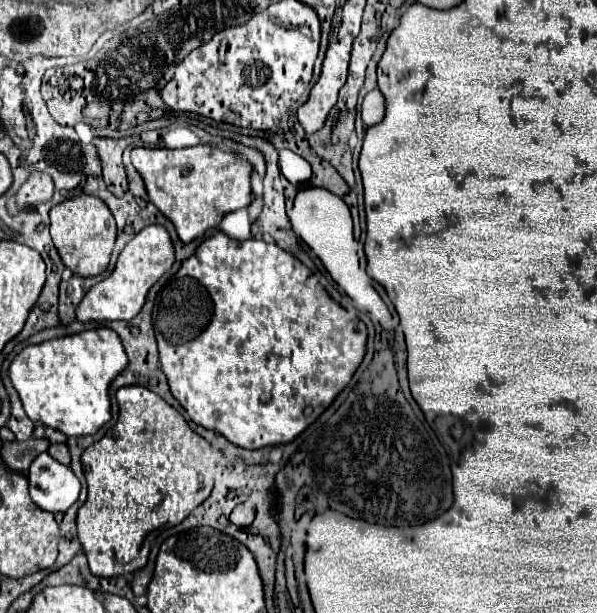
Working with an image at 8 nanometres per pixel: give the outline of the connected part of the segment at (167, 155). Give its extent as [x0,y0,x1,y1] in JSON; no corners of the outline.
[130,144,252,242]

